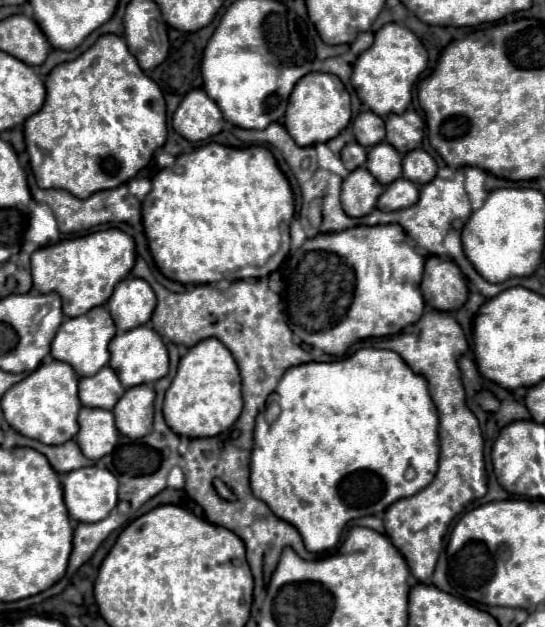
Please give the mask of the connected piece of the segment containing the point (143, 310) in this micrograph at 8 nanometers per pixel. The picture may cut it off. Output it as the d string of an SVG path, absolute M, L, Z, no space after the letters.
M126 276L114 288L108 300L108 312L118 330L130 330L150 320L156 306L156 296L150 284L142 278Z

